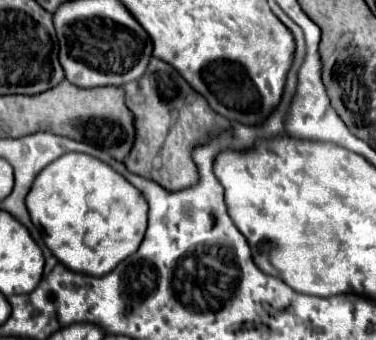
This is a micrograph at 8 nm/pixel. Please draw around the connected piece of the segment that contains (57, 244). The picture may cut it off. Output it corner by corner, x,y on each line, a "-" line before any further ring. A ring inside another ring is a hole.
66,153
44,167
44,171
40,171
40,175
34,179
30,193
26,195
26,207
32,223
42,229
44,243
52,255
70,271
94,277
110,273
120,261
138,249
148,219
148,205
140,191
136,191
136,187
132,187
110,165
84,153

